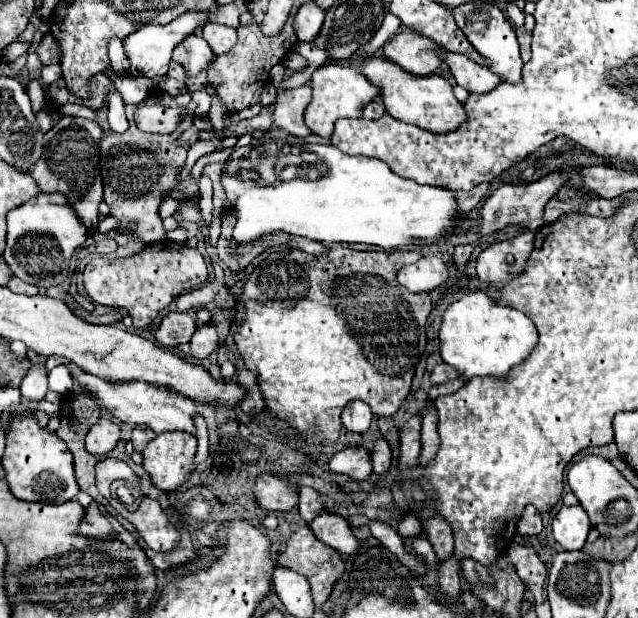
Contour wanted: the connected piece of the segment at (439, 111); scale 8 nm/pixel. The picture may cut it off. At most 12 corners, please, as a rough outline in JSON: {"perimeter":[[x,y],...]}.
{"perimeter":[[371,56],[361,72],[381,86],[399,122],[447,134],[467,120],[441,76],[413,76]]}

